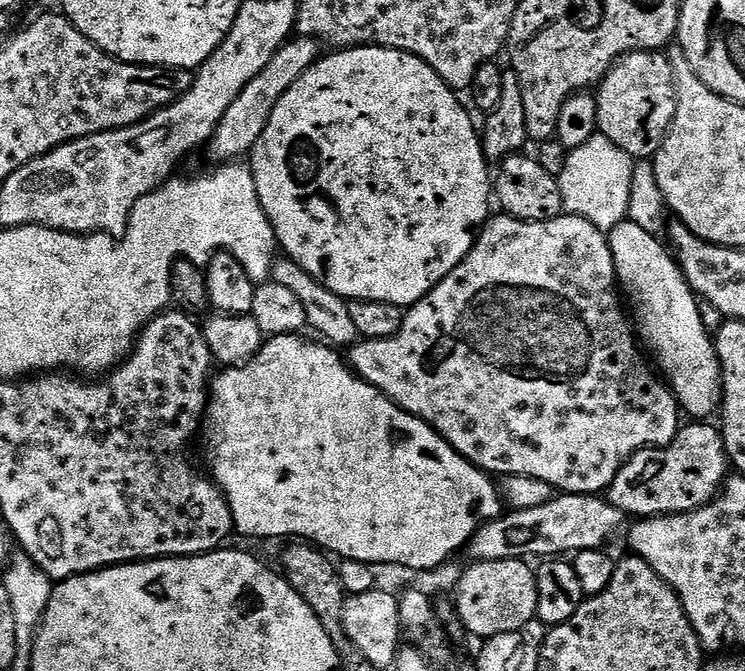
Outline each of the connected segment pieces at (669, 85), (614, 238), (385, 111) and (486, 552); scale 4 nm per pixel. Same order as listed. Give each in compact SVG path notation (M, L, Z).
M663 51L630 52L620 57L604 76L595 93L599 135L622 146L633 158L652 158L668 137L676 113L676 79Z
M630 219L612 228L607 238L616 278L626 297L635 331L654 360L656 355L655 363L676 395L676 403L692 418L712 418L708 416L715 412L717 415L722 404L722 381L714 336L703 325L700 300L681 274L665 241L659 235L642 230Z
M361 46L332 50L321 55L320 59L310 66L310 70L306 70L302 74L302 78L298 78L298 82L294 82L294 86L290 86L290 90L286 90L286 94L282 94L282 98L278 98L278 106L274 106L274 114L270 114L270 122L266 122L266 130L262 130L262 138L258 138L258 142L250 153L250 167L254 178L254 186L258 190L258 202L262 202L262 210L266 210L266 218L274 230L276 243L282 249L283 255L293 260L298 266L302 266L302 270L306 270L306 274L310 274L322 286L326 286L334 294L343 296L347 301L373 300L374 302L390 302L394 306L407 310L413 304L417 304L423 296L430 294L430 290L434 290L434 286L438 286L438 282L442 282L442 278L446 278L446 274L450 274L450 270L454 270L454 266L458 266L458 262L462 262L462 258L466 258L466 254L470 254L470 250L476 244L476 237L480 229L490 219L488 203L493 203L494 200L494 184L490 179L490 172L488 176L490 164L489 161L484 159L484 148L480 144L481 133L478 131L478 124L472 121L473 113L467 107L464 109L460 105L460 100L461 97L453 92L450 86L446 86L446 82L442 82L442 78L438 78L438 74L434 70L430 70L430 66L426 62L422 62L422 58L418 58L409 52L394 50L393 48Z
M556 494L550 502L546 502L546 506L534 506L534 510L508 510L497 520L486 522L468 539L467 559L472 562L498 562L532 556L564 558L586 550L600 550L619 534L620 527L622 532L624 523L624 512L614 507L603 495Z

